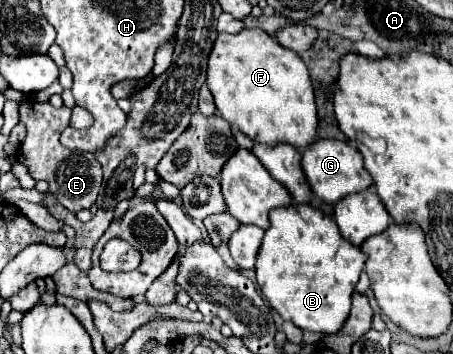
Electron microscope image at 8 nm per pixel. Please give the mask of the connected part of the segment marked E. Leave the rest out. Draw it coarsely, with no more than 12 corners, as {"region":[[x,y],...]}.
{"region":[[26,100],[16,160],[70,212],[90,210],[102,186],[92,154],[60,134],[70,108]]}

